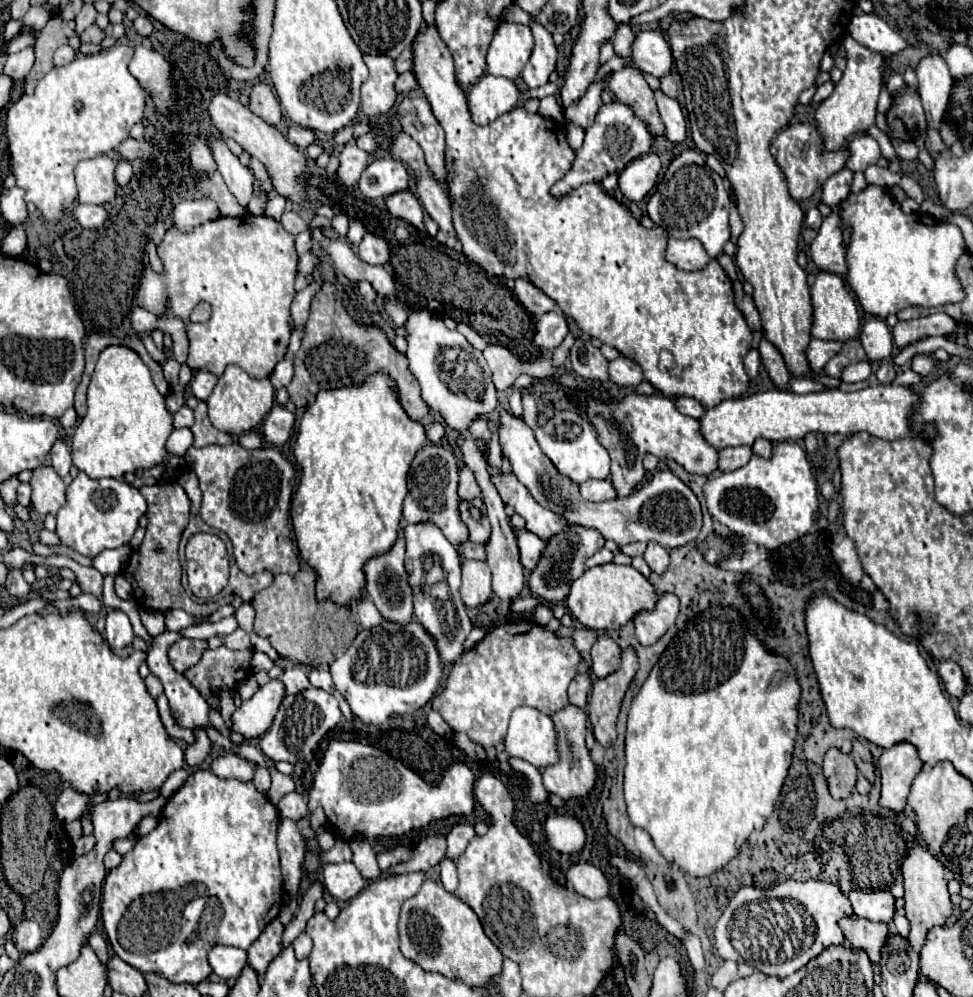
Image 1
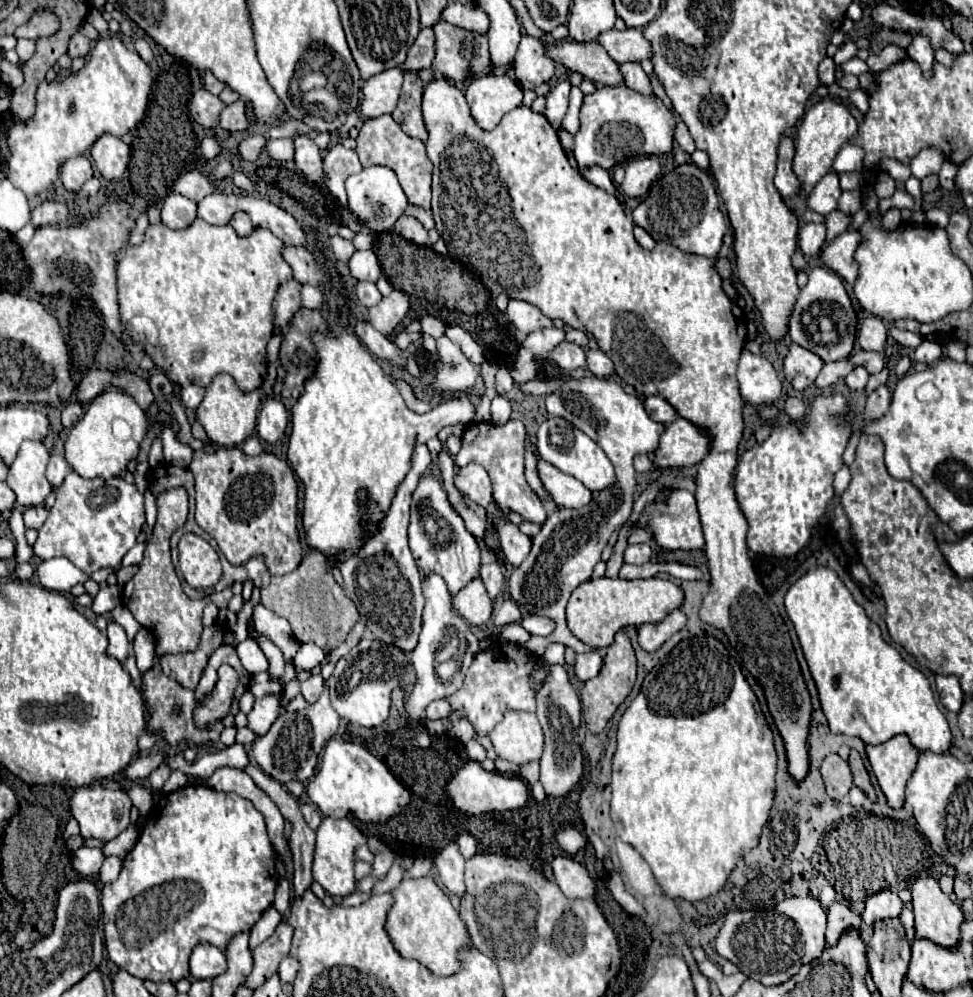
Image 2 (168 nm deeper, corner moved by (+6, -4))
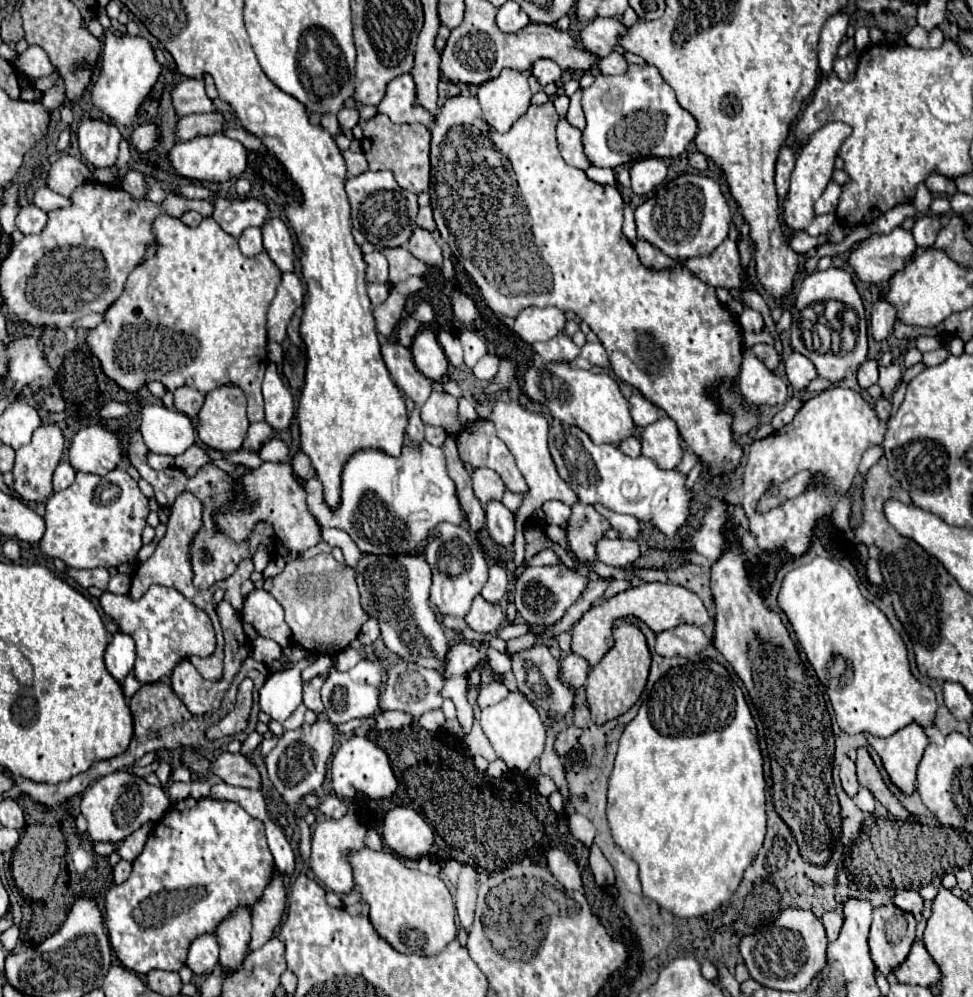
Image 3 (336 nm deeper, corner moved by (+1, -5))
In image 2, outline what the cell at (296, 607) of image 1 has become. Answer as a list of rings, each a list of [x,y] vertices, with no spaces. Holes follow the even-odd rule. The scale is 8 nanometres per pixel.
[[[310,552],[294,572],[284,576],[272,576],[270,586],[262,588],[260,594],[262,604],[268,610],[290,622],[298,642],[314,642],[326,652],[340,646],[358,620],[358,610],[354,602],[336,584],[332,572],[326,568],[326,558],[318,552]]]

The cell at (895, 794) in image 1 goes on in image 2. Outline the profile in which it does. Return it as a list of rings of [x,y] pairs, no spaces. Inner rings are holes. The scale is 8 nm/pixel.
[[[902,734],[878,746],[866,746],[866,754],[872,764],[872,772],[888,800],[888,806],[902,808],[904,786],[914,772],[920,752],[914,750],[910,740]]]

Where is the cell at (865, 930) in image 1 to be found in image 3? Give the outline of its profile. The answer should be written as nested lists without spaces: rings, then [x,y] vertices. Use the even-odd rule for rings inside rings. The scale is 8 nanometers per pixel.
[[[835,911],[825,913],[825,915],[821,917],[821,923],[825,925],[827,939],[829,939],[829,941],[835,941],[837,935],[839,935],[839,931],[841,931],[841,925],[843,925],[843,915],[841,915],[841,913],[835,913]]]

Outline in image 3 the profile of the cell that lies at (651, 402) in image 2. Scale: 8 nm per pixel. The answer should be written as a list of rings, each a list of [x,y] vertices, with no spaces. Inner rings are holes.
[[[633,393],[629,397],[629,411],[637,427],[647,427],[659,419],[659,409],[641,393]]]

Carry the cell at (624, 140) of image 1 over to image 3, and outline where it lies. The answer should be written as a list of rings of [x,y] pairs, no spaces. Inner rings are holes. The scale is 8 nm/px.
[[[629,63],[623,75],[599,73],[593,85],[583,89],[583,111],[587,117],[583,145],[595,167],[615,169],[645,157],[677,157],[697,135],[695,117],[677,103],[659,69],[647,63]]]

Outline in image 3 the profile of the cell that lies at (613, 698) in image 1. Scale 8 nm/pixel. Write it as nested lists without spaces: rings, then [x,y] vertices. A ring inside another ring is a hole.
[[[617,621],[613,625],[613,637],[615,645],[609,649],[609,653],[597,667],[591,667],[587,679],[587,703],[591,709],[591,719],[599,725],[623,715],[635,705],[635,701],[641,697],[647,685],[651,667],[651,653],[647,647],[647,639],[639,627],[635,627],[629,621]]]

